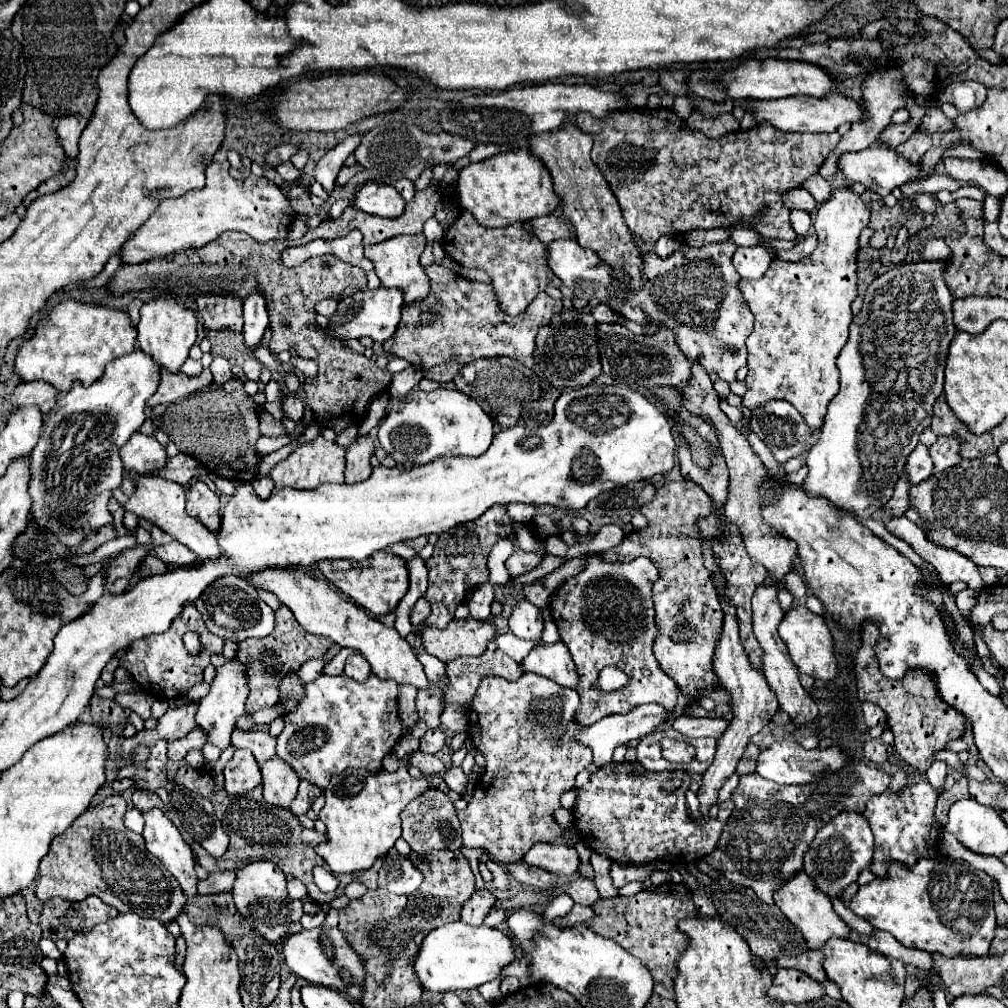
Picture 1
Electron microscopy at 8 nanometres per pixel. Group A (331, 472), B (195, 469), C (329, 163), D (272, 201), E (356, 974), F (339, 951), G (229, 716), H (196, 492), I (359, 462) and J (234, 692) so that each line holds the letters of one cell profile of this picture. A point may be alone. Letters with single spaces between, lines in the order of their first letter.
A
B
C
D
E F
G J
H
I

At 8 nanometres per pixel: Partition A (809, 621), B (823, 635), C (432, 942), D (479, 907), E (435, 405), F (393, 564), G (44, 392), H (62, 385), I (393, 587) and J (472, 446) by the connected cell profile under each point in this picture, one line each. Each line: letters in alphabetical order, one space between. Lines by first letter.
A B
C
D
E J
F I
G
H

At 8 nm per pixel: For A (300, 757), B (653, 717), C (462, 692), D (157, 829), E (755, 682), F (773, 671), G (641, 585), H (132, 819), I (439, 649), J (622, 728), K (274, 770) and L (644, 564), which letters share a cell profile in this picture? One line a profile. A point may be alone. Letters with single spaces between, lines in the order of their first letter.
A
B J
C
D
E
F
G L
H
I
K

